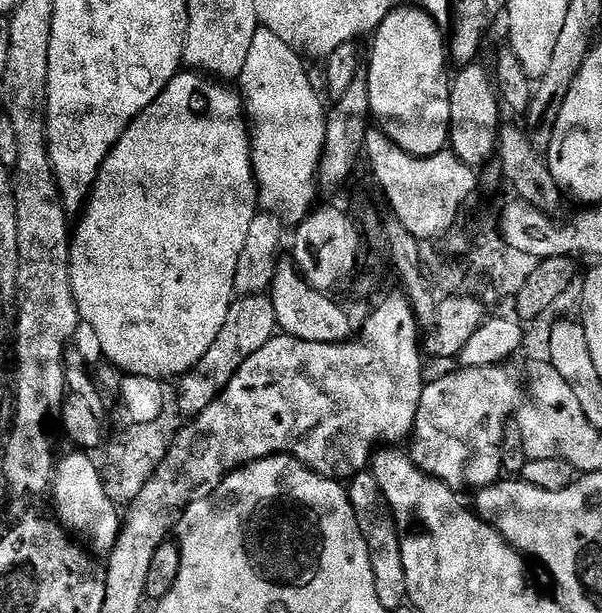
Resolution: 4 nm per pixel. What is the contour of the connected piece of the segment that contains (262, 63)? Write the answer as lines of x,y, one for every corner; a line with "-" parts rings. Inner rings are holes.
259,26
240,80
240,94
250,122
258,202
263,212
277,215
286,225
304,222
315,206
314,198
320,195
318,166
326,140
328,111
322,108
322,99
314,92
314,83
302,62
299,52
267,27

